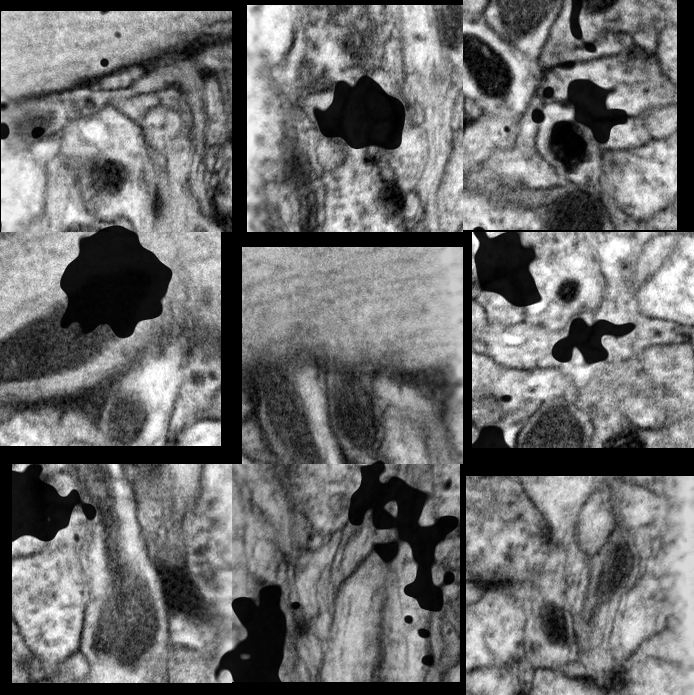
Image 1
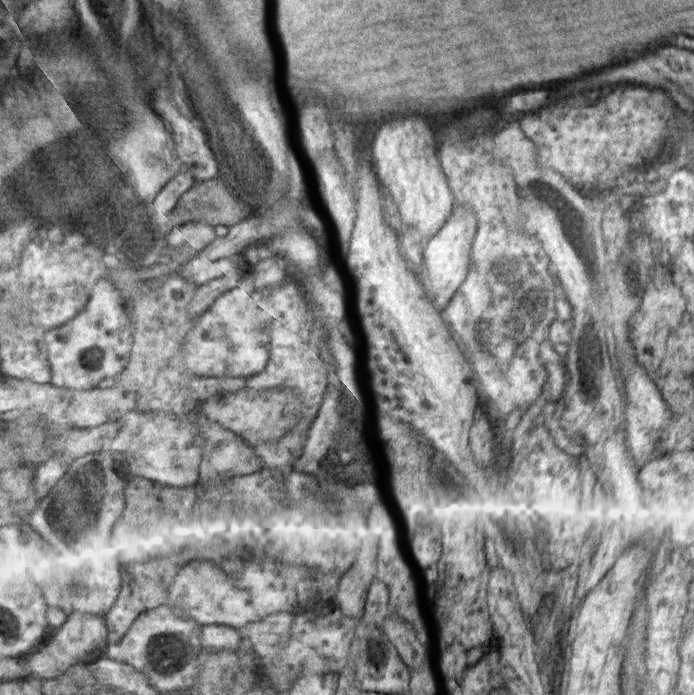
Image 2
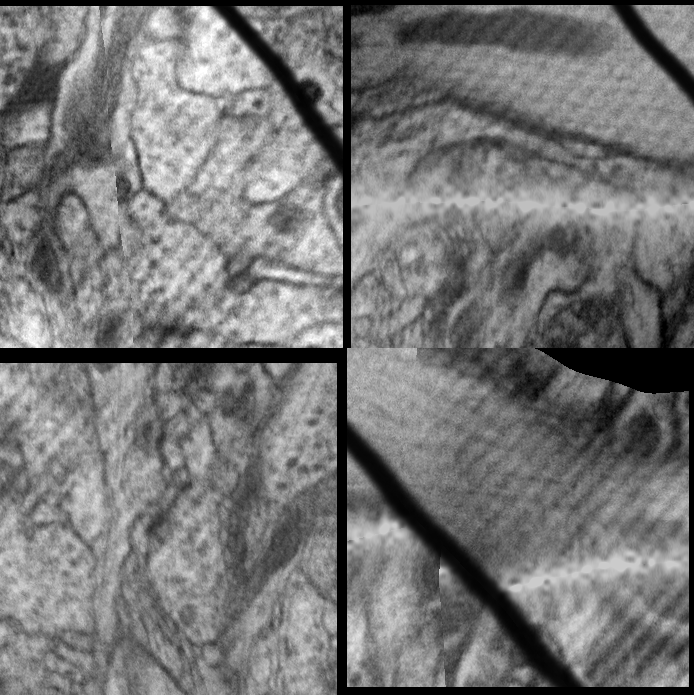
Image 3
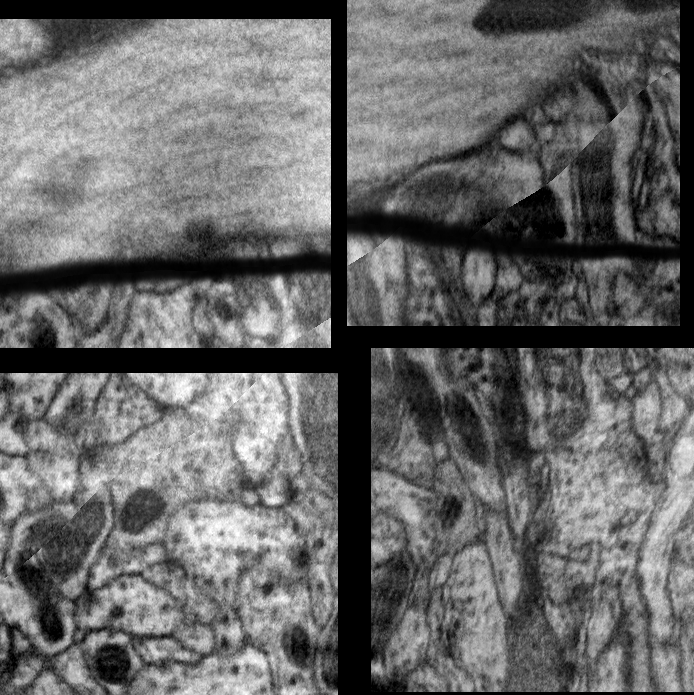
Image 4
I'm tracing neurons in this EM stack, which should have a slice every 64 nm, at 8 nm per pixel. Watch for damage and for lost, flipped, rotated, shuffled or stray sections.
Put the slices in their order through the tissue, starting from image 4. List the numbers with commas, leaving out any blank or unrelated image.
4, 1, 3, 2

